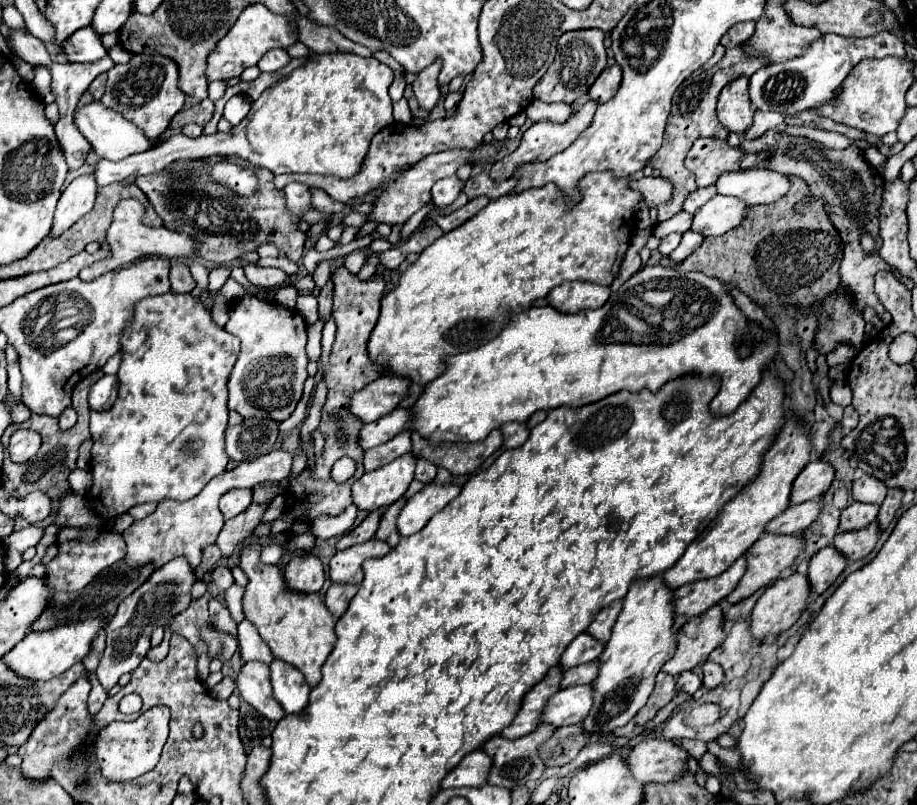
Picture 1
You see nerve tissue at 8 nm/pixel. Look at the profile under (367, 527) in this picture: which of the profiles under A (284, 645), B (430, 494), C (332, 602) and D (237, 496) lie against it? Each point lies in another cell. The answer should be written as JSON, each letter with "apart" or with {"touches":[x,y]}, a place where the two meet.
{"A":"apart","B":"apart","C":"apart","D":"apart"}

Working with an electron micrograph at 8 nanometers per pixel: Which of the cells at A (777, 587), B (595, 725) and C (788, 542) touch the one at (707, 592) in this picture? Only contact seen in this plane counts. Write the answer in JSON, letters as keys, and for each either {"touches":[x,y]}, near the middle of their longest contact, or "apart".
{"A":"apart","B":{"touches":[673,603]},"C":{"touches":[738,580]}}

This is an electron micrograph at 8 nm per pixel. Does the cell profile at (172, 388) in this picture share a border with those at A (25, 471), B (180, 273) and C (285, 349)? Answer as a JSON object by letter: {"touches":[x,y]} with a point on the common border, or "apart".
{"A":{"touches":[88,424]},"B":{"touches":[179,292]},"C":{"touches":[234,364]}}

